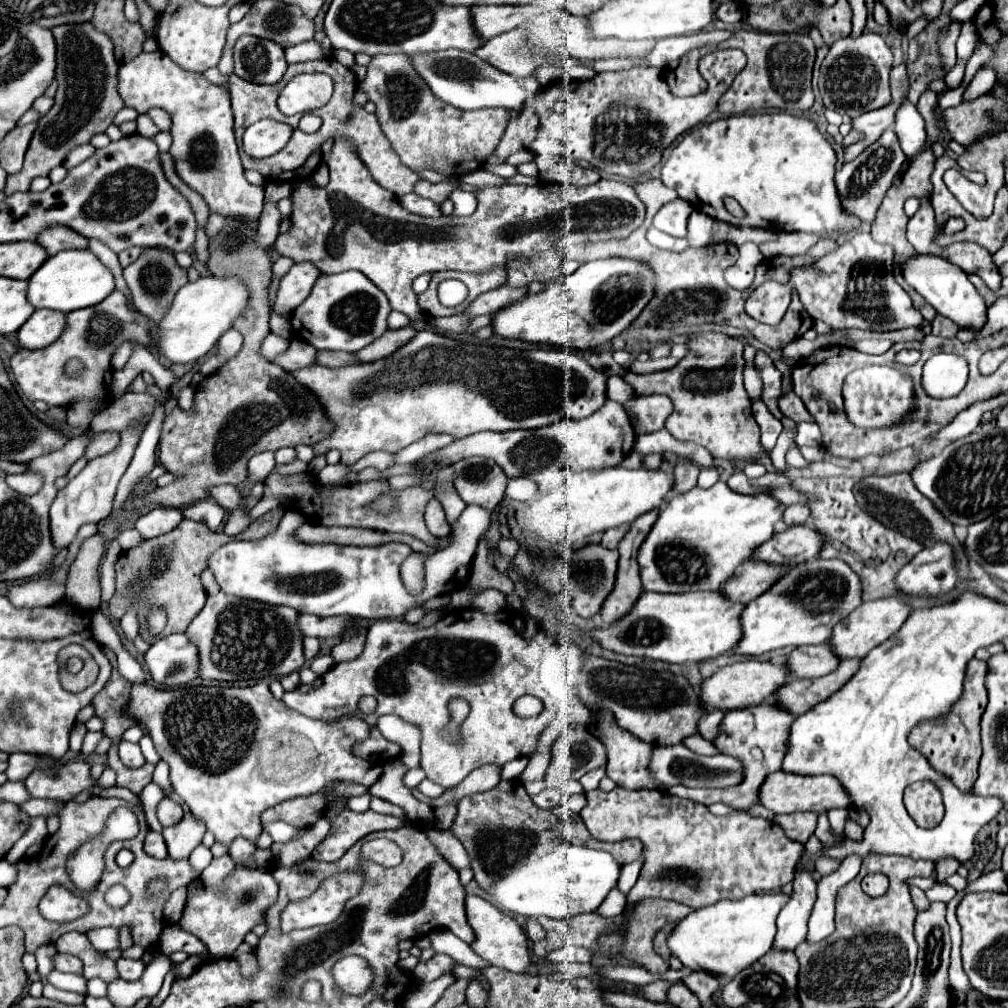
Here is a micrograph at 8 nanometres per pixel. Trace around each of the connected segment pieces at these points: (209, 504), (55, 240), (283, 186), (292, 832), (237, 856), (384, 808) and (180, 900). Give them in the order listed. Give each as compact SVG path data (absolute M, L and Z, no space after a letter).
M205 499L205 501L197 501L197 503L189 505L189 507L185 507L183 517L205 523L211 531L217 531L221 521L225 519L225 509L221 509L221 505L217 505L215 501Z
M61 225L53 227L53 229L47 229L47 233L43 233L37 243L49 253L49 255L55 255L63 249L87 249L89 247L89 241L85 241L79 233L73 233L71 229L65 229Z
M268 182L265 186L264 203L278 202L292 193L292 184L289 182Z
M273 823L273 825L265 825L265 831L273 837L273 841L289 843L289 841L301 837L307 829L295 829L295 827L285 825L285 823Z
M239 837L239 839L235 839L233 845L229 847L229 855L231 855L231 859L235 861L235 865L239 865L239 867L257 867L255 861L253 861L255 849L257 849L257 847L255 847L253 843L249 843L249 841L245 841L243 837Z
M371 797L371 809L375 813L387 813L387 815L395 815L395 817L405 817L401 807L397 807L397 805L389 803L389 801L383 801L379 797Z
M181 887L181 889L171 893L171 897L167 899L165 909L163 909L163 913L165 913L169 923L177 923L181 919L181 911L185 907L185 899L187 899L187 887Z

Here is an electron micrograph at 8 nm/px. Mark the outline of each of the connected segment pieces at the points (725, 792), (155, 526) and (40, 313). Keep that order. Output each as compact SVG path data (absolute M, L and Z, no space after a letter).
M773 703L725 713L725 717L719 725L719 735L713 739L713 745L719 749L719 753L731 755L743 763L743 781L739 785L733 785L727 789L691 789L691 787L675 785L675 787L669 787L667 791L671 795L685 797L685 799L697 801L697 803L707 805L707 807L717 803L717 801L727 803L727 805L737 807L737 809L745 809L749 805L755 805L757 803L757 789L759 789L761 781L769 773L781 769L781 759L785 755L785 741L789 737L789 727L791 727L793 719L795 717L791 713L781 711Z
M155 507L147 515L141 515L135 521L135 529L141 533L141 537L157 537L161 533L167 533L181 521L181 509L171 507Z
M37 309L17 331L21 349L45 349L51 345L65 327L65 313L53 313L51 309Z

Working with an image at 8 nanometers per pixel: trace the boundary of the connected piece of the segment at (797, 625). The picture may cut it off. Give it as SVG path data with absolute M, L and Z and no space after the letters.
M811 559L789 565L787 573L765 593L749 601L739 615L741 639L729 651L757 657L779 647L825 643L833 625L861 605L861 581L841 559Z

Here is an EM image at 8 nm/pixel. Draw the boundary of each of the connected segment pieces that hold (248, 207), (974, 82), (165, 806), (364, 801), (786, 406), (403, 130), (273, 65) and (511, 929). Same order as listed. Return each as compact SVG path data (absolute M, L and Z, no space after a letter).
M161 51L139 53L133 61L119 67L117 79L119 79L117 91L127 107L133 107L138 114L145 114L152 107L161 107L171 115L173 145L171 145L169 153L173 155L175 171L183 179L183 183L189 185L189 189L193 189L195 193L199 193L205 199L209 211L213 211L221 217L237 217L237 219L255 219L261 215L263 187L255 187L245 179L245 171L243 171L235 135L233 135L233 113L231 113L231 101L229 101L227 87L211 83L209 79L205 79L203 73L181 69L177 63L173 63L169 57L165 57L165 53L161 53Z
M979 68L963 94L963 101L970 101L987 93L996 82L996 71Z
M163 799L157 807L157 819L163 827L171 827L171 825L177 825L181 819L183 819L183 809L181 805L177 805L173 799Z
M365 793L365 795L361 795L361 797L351 797L349 801L347 801L347 809L349 811L357 811L357 813L361 813L361 811L367 811L369 809L369 793Z
M789 391L789 395L783 393L783 395L779 397L779 409L781 409L781 413L783 413L785 417L789 417L789 419L793 419L793 421L803 421L803 419L805 419L805 421L813 421L813 419L809 417L803 401L801 401L793 391Z
M407 55L373 57L359 87L367 99L375 103L375 115L383 133L409 169L427 167L445 175L465 175L481 169L495 151L509 121L507 111L501 107L461 111L443 103L429 91L425 81L417 77Z
M241 35L237 39L233 59L235 75L261 85L277 83L287 69L283 47L277 47L273 41L265 41L253 35Z
M467 897L465 909L467 909L467 921L475 931L475 943L471 947L481 959L485 959L491 965L515 971L515 973L533 975L533 963L529 957L527 935L513 917L501 913L495 905L485 901L483 897Z

